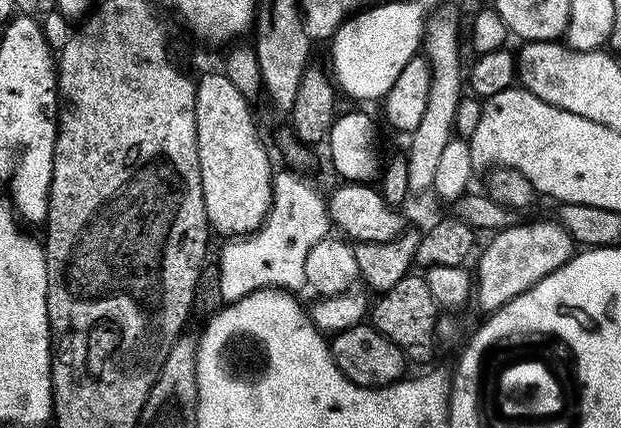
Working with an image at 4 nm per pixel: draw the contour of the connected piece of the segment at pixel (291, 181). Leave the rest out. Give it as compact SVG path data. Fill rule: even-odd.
M291 170L286 171L281 173L278 171L272 177L274 188L270 212L258 231L252 232L247 237L233 238L224 243L226 245L219 254L219 292L222 301L226 303L235 302L261 288L284 289L289 292L297 292L299 288L304 289L307 283L304 270L305 258L317 242L330 235L331 223L324 197L319 196L309 181L299 177L302 175Z

